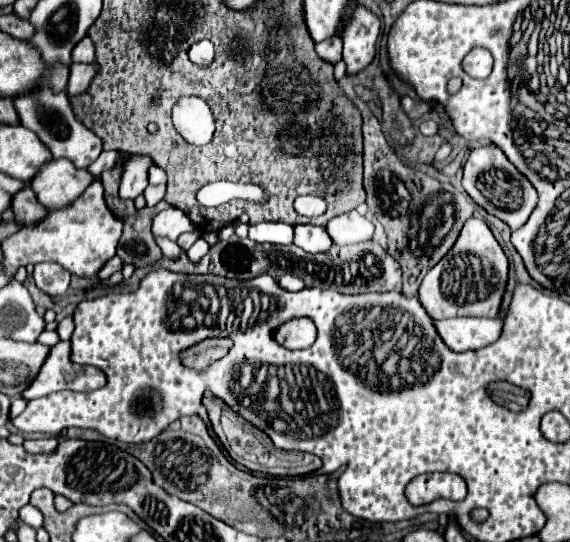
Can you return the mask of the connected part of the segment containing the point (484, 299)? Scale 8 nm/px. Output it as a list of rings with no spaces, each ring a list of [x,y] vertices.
[[[471,218],[465,222],[455,246],[423,278],[419,288],[419,300],[423,308],[429,312],[429,316],[435,320],[445,320],[453,316],[495,318],[501,314],[507,278],[509,278],[509,260],[503,248],[499,246],[493,232],[483,220]]]

